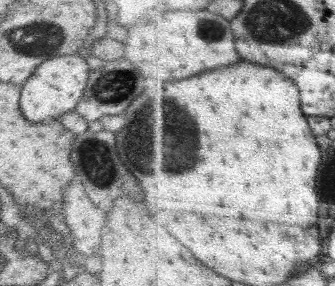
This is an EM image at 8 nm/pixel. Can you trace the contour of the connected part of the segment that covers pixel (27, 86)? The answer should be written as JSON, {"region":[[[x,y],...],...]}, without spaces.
{"region":[[[79,54],[49,57],[38,64],[23,84],[20,92],[20,109],[31,122],[43,122],[53,117],[75,110],[79,99],[84,95],[89,80],[89,67],[86,59]]]}

